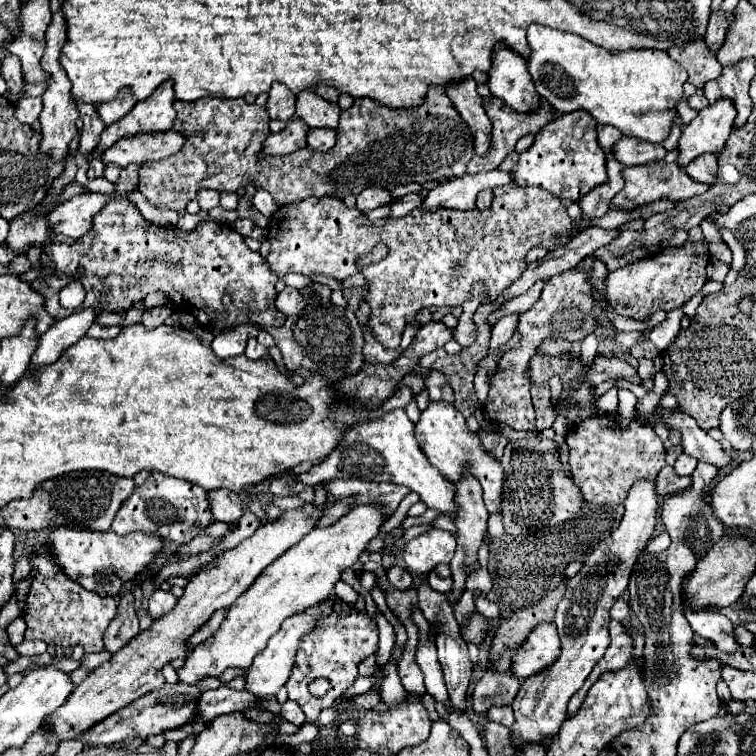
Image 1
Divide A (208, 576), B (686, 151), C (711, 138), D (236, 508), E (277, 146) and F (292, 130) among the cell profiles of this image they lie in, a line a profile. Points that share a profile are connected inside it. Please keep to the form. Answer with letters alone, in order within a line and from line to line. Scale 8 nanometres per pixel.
A
B C
D
E F

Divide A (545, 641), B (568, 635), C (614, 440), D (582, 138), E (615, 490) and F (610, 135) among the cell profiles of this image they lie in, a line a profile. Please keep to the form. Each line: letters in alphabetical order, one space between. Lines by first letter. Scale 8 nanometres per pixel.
A
B
C E
D
F

